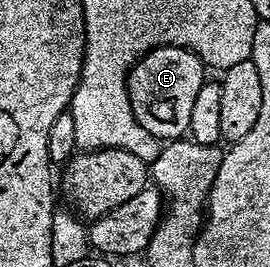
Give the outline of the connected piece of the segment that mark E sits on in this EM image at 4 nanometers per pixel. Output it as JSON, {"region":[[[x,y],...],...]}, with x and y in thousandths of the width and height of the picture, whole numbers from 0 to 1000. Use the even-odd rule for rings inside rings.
{"region":[[[578,172],[500,232],[467,292],[474,375],[489,390],[496,442],[533,483],[544,506],[600,517],[596,524],[659,524],[700,491],[711,449],[711,386],[726,375],[726,345],[741,345],[756,303],[756,236],[730,202],[663,172]]]}

